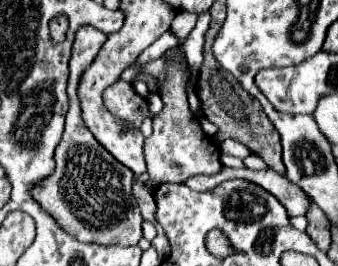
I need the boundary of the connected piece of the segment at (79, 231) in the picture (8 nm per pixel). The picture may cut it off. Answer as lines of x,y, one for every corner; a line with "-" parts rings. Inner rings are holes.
82,27
82,31
76,33
68,77
70,107
66,115
64,135
54,155
56,171
52,173
52,177
44,179
44,183
40,183
32,191
32,195
70,235
76,235
76,239
80,241
100,245
136,245
142,237
142,215
132,195
134,173
128,173
128,169
120,165
120,161
114,161
114,157
110,157
110,153
96,141
82,119
78,101
80,77
92,65
92,59
94,55
98,55
104,41
106,35
102,31
96,31
94,27

